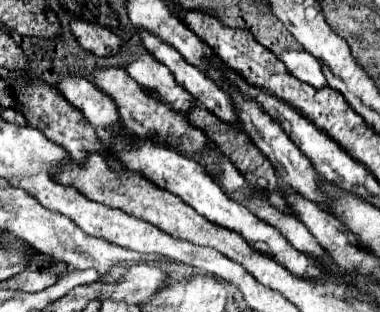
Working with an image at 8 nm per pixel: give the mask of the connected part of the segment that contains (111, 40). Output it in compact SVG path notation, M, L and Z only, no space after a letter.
M72 18L70 26L72 26L72 32L78 38L80 46L86 48L88 52L96 54L98 58L112 56L112 54L120 52L120 48L122 48L122 40L112 30L102 28L94 22Z

